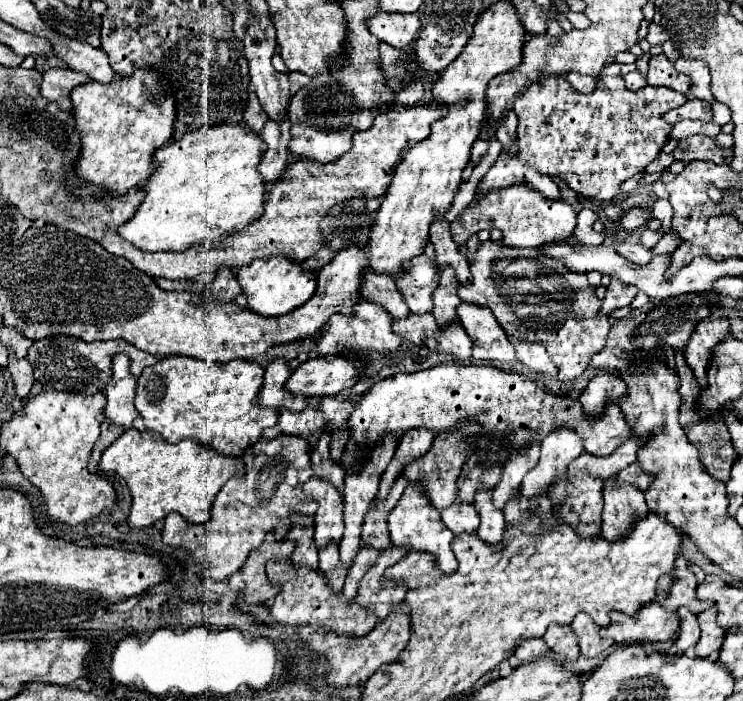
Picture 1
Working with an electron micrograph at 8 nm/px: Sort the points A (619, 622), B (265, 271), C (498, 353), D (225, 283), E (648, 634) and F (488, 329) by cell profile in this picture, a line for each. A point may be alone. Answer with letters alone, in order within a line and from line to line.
A E
B
C F
D

